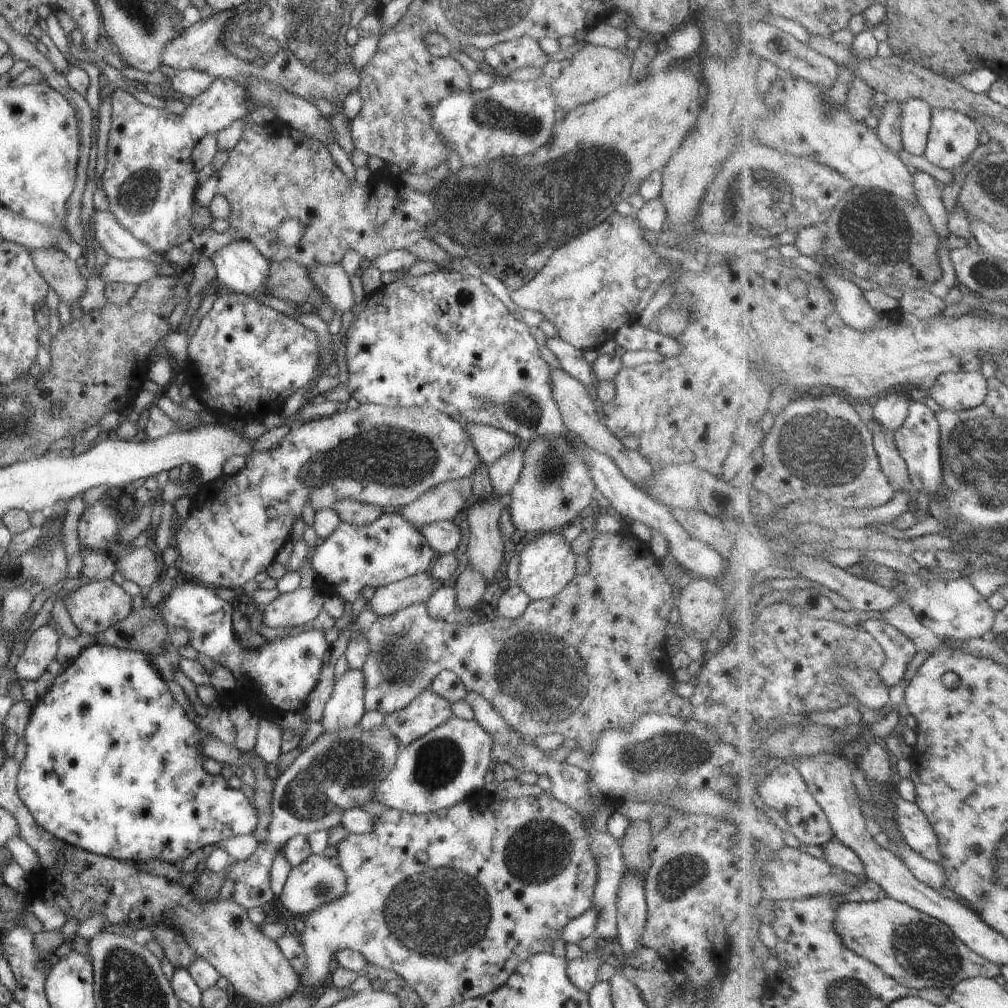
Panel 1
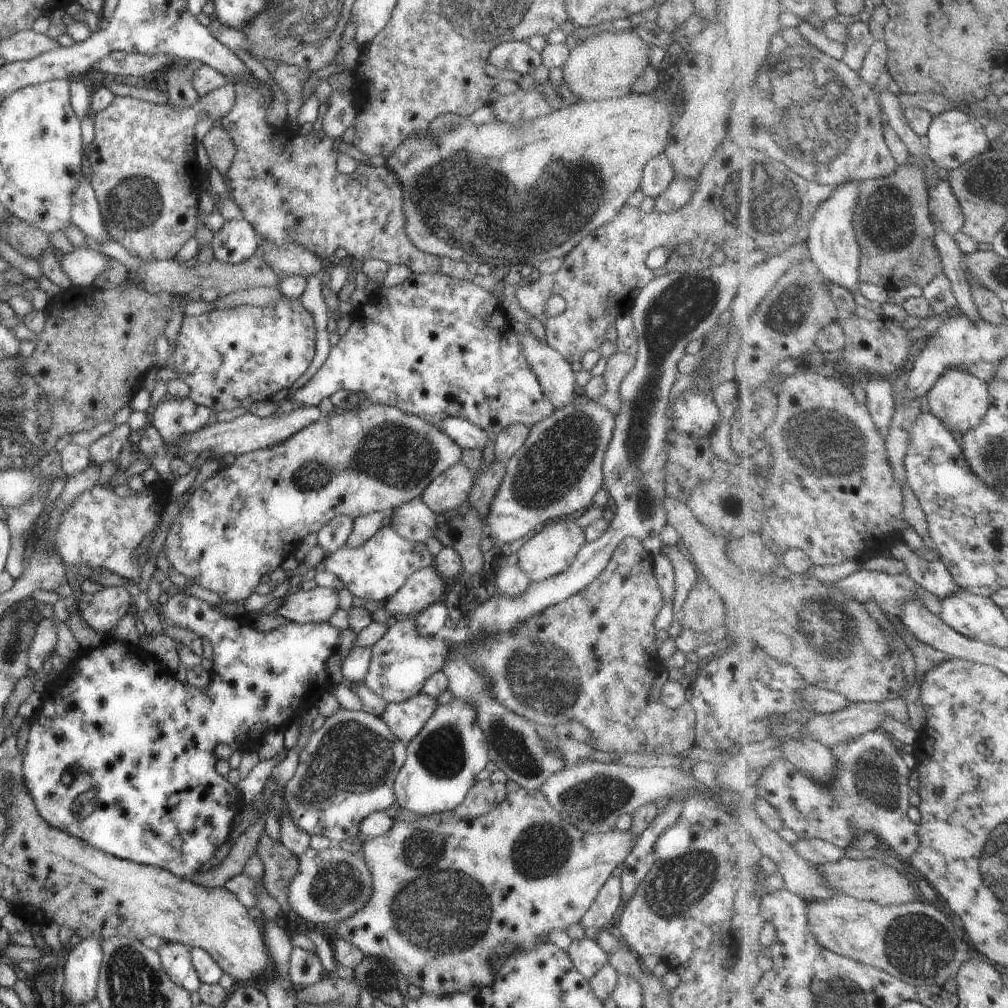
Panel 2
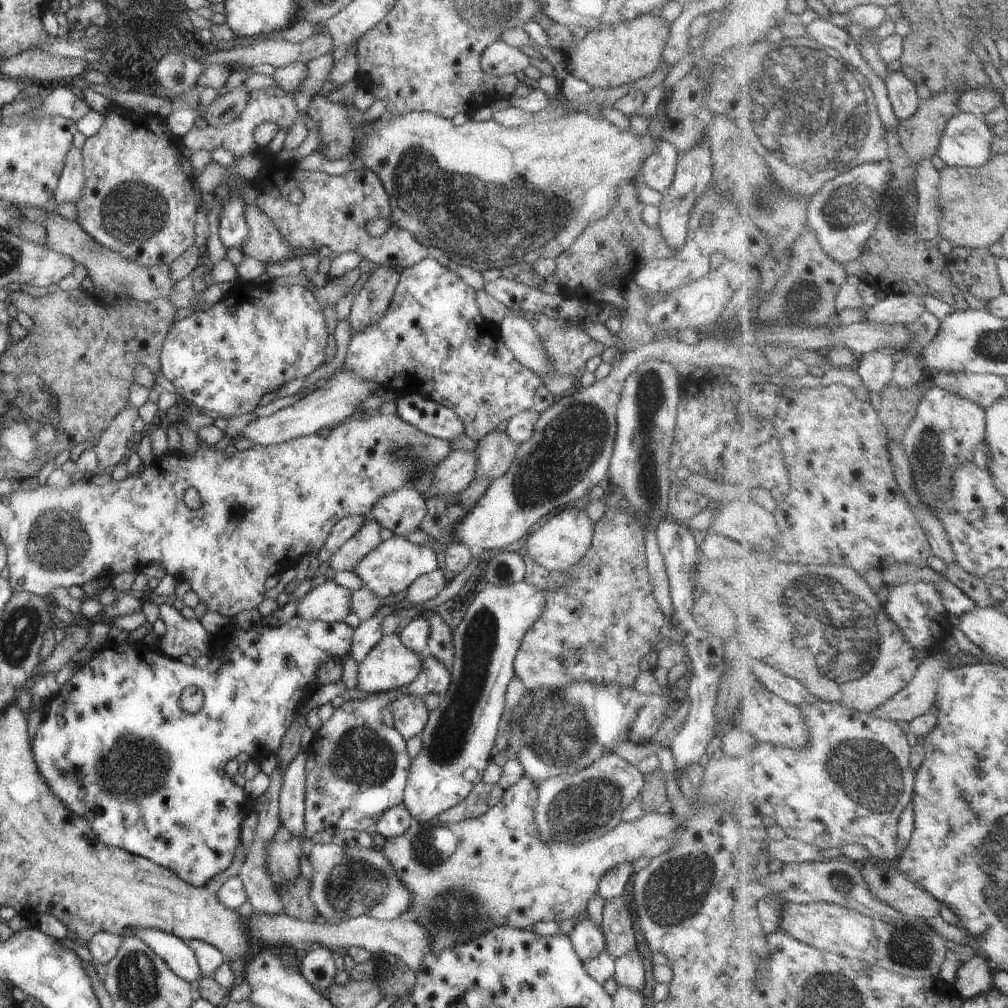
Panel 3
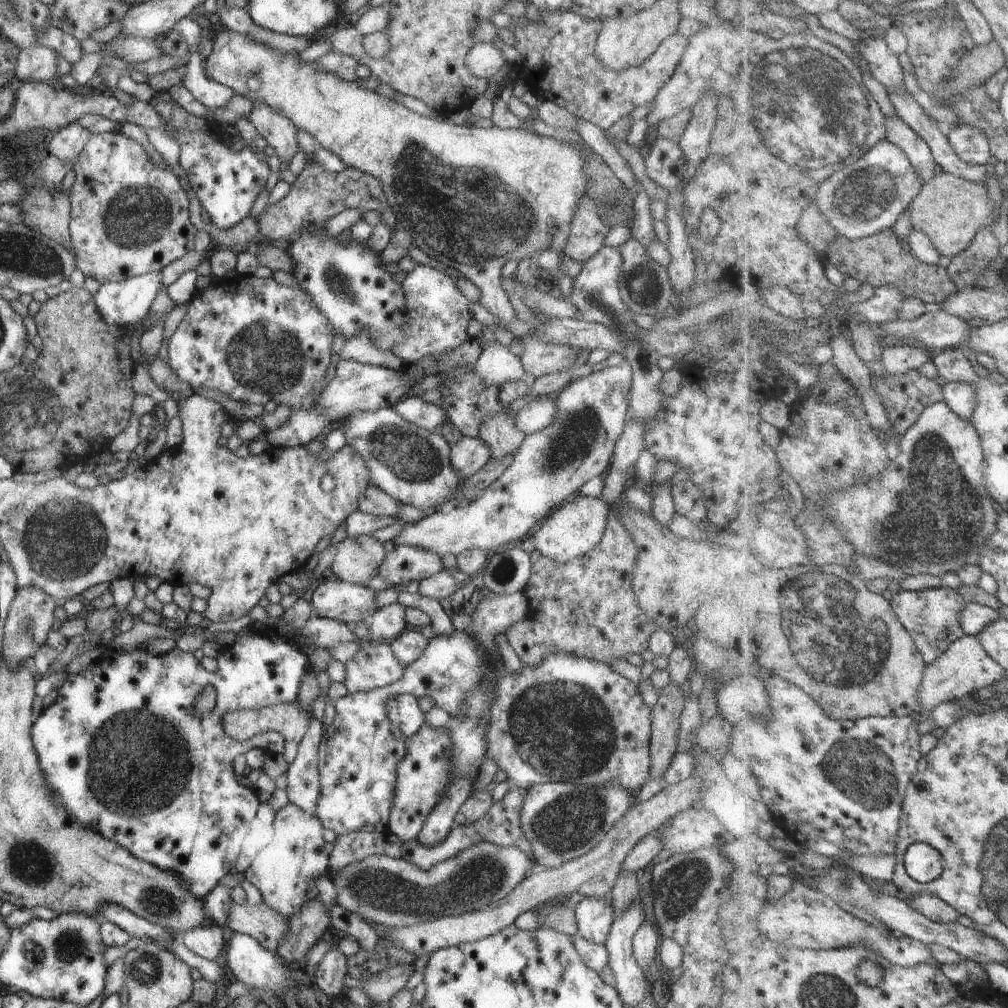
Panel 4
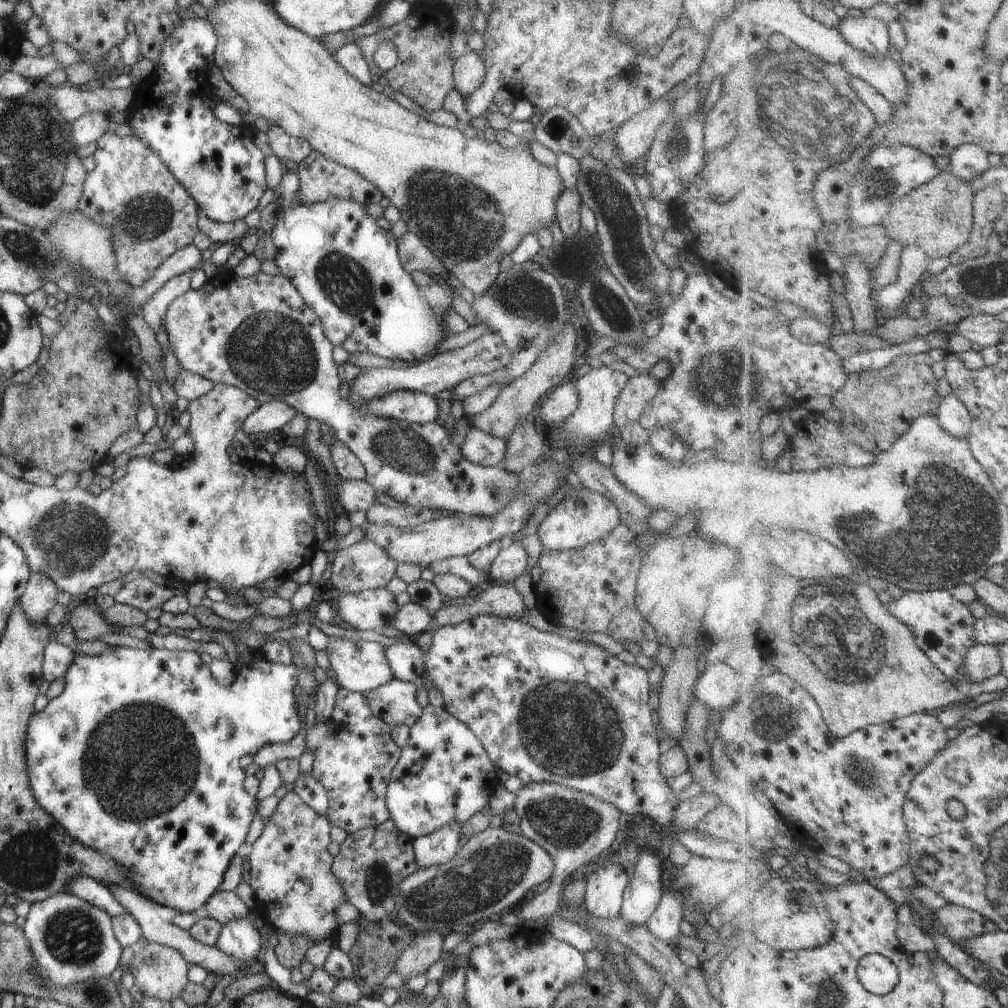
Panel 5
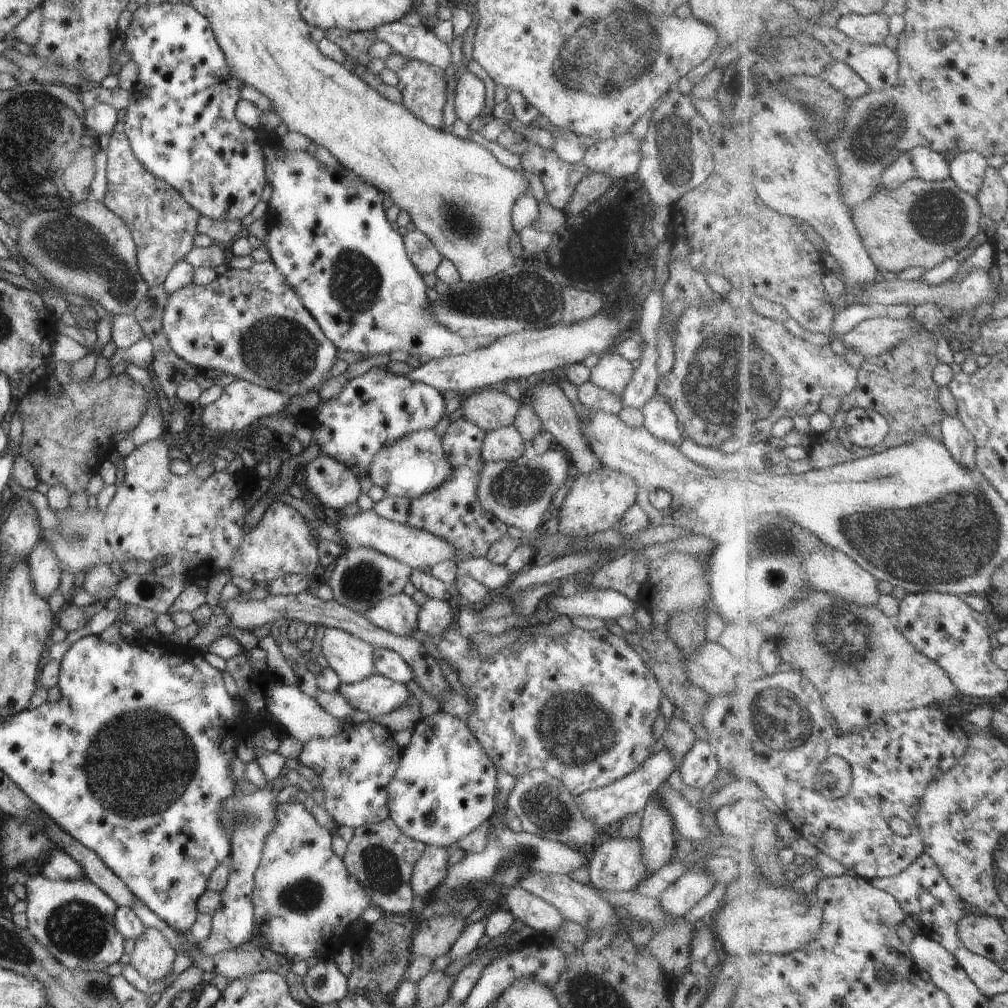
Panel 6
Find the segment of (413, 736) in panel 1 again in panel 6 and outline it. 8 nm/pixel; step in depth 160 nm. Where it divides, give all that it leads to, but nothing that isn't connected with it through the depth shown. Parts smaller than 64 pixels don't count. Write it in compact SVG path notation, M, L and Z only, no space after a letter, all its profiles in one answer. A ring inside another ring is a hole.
M376 673L354 683L340 682L335 691L347 699L353 710L367 712L371 719L403 706L410 695L403 683Z

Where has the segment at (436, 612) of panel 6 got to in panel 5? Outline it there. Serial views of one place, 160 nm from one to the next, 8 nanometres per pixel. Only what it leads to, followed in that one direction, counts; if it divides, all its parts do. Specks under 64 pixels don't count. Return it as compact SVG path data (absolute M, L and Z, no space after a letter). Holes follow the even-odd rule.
M417 602L400 605L392 620L394 628L404 632L407 637L414 638L430 628L432 614Z

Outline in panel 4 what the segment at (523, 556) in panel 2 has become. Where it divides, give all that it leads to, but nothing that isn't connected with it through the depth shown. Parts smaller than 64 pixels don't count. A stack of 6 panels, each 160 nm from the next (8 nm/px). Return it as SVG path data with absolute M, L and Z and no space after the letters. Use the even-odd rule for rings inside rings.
M579 495L561 508L557 508L553 514L545 517L543 524L533 534L533 546L535 550L545 558L559 562L559 564L571 562L591 550L601 539L607 522L609 505L601 502L599 498L591 498Z

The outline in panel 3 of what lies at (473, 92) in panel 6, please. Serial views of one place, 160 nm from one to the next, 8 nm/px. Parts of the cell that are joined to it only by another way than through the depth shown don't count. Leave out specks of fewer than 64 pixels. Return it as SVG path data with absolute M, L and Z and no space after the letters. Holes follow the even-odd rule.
M495 40L481 52L479 65L483 73L494 77L518 75L528 64L529 57L515 47Z

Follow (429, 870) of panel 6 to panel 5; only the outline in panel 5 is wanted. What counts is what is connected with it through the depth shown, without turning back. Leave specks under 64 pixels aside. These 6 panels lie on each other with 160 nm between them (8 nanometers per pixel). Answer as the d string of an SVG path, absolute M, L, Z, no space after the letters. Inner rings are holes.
M457 823L443 825L429 834L412 839L416 868L424 869L431 865L442 865L451 860L457 852L457 844L460 840L460 827Z

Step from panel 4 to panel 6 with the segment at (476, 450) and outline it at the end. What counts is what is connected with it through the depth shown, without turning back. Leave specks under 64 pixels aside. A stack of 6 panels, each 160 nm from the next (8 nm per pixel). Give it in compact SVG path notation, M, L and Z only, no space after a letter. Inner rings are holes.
M515 425L499 427L484 434L480 456L486 461L515 460L525 452L523 439Z

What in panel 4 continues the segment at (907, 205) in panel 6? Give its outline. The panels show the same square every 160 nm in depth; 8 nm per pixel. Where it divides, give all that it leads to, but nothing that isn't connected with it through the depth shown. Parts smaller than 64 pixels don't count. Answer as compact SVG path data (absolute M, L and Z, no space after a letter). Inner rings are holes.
M943 170L931 182L925 183L921 193L911 202L910 222L912 229L921 230L931 238L941 255L952 259L969 249L979 230L993 227L998 220L1001 204L996 205L994 207L989 201L987 186Z

